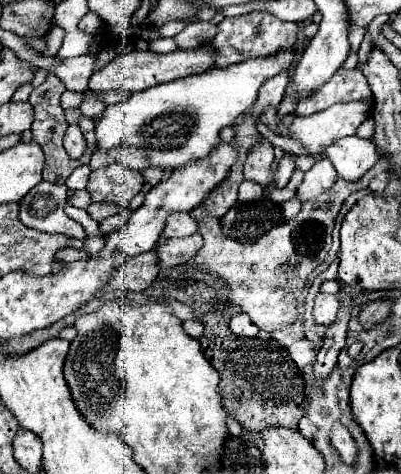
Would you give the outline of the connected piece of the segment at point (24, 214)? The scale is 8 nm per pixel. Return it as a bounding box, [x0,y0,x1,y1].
[19,181,83,239]

